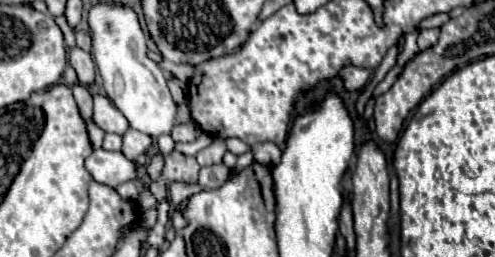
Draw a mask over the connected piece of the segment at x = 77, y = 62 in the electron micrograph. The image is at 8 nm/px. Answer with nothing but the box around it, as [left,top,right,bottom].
[67,47,95,85]

